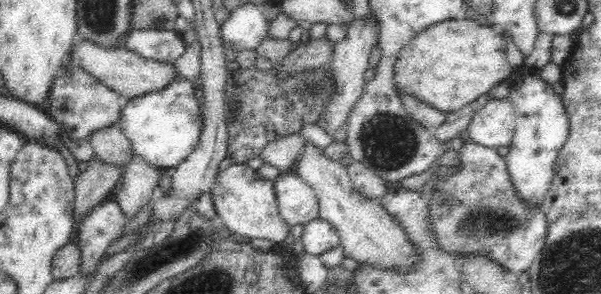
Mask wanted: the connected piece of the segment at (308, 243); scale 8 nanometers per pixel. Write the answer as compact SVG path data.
M317 217L305 223L298 248L318 256L335 246L340 246L340 237L328 221Z

